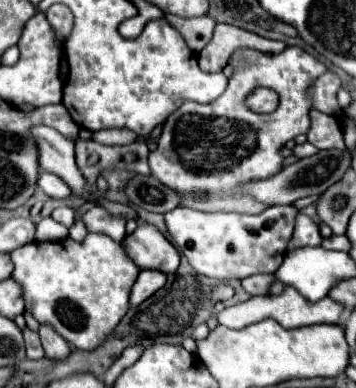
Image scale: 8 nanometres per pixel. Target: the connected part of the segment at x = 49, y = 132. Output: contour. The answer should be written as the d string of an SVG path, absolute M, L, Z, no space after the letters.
M33 126L31 128L31 136L37 144L39 150L39 168L57 174L59 178L63 178L69 188L83 196L89 198L89 192L85 188L85 180L75 164L75 152L73 152L73 144L71 138L59 134L55 128L49 126Z

